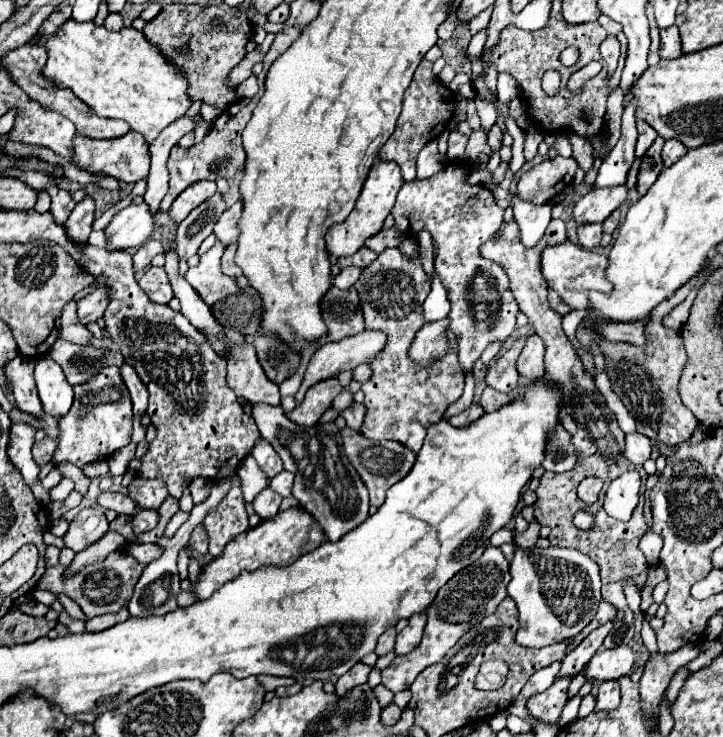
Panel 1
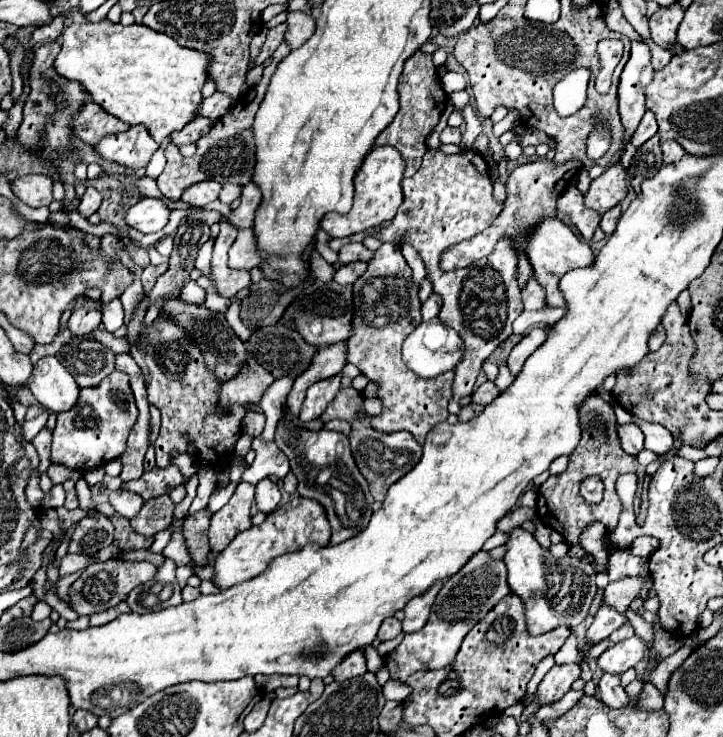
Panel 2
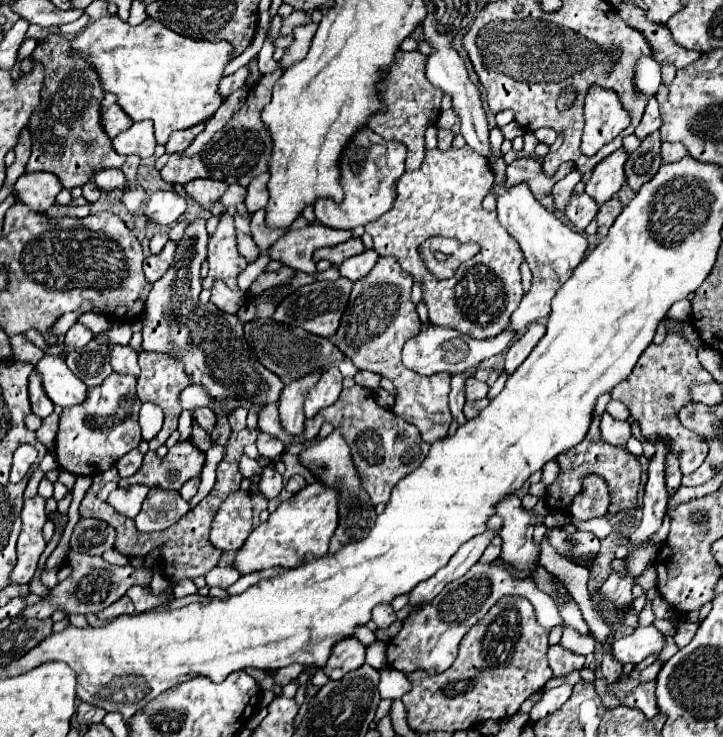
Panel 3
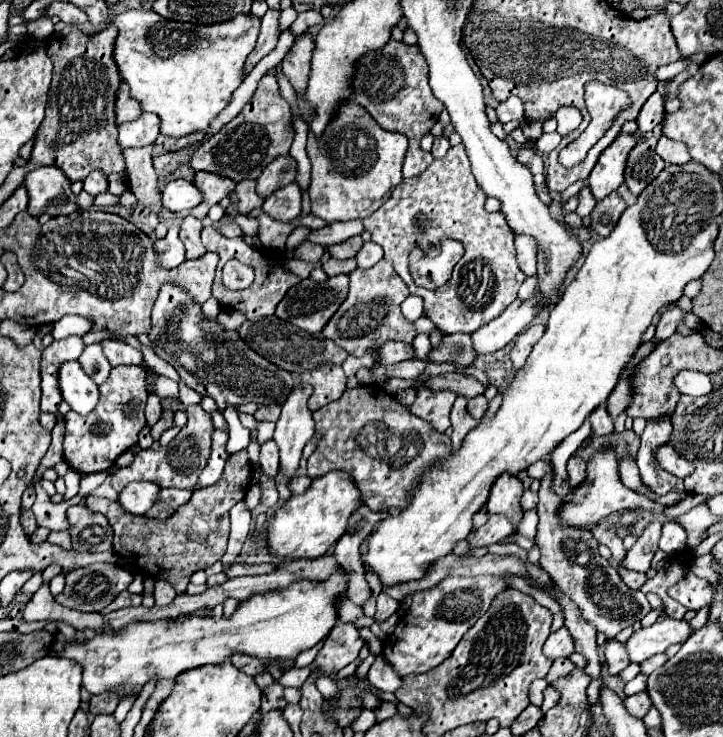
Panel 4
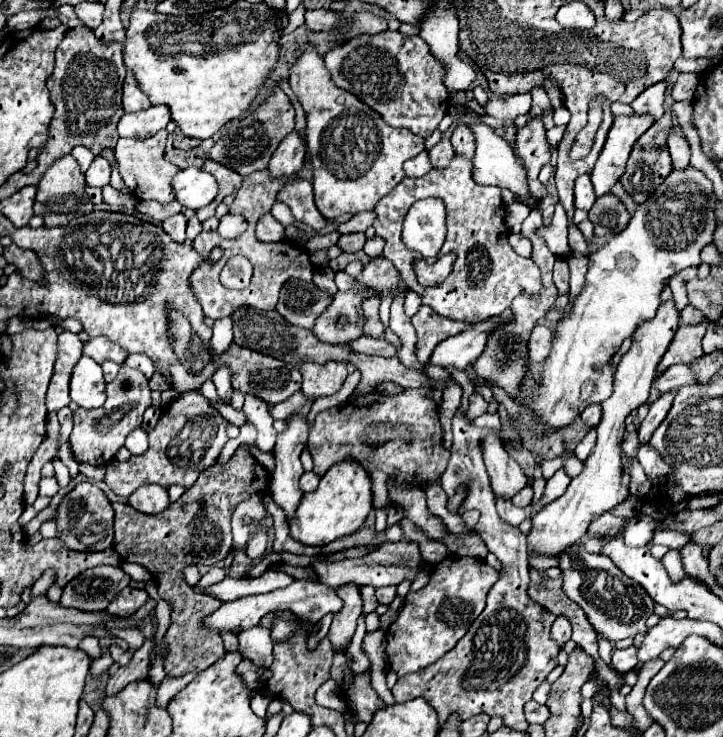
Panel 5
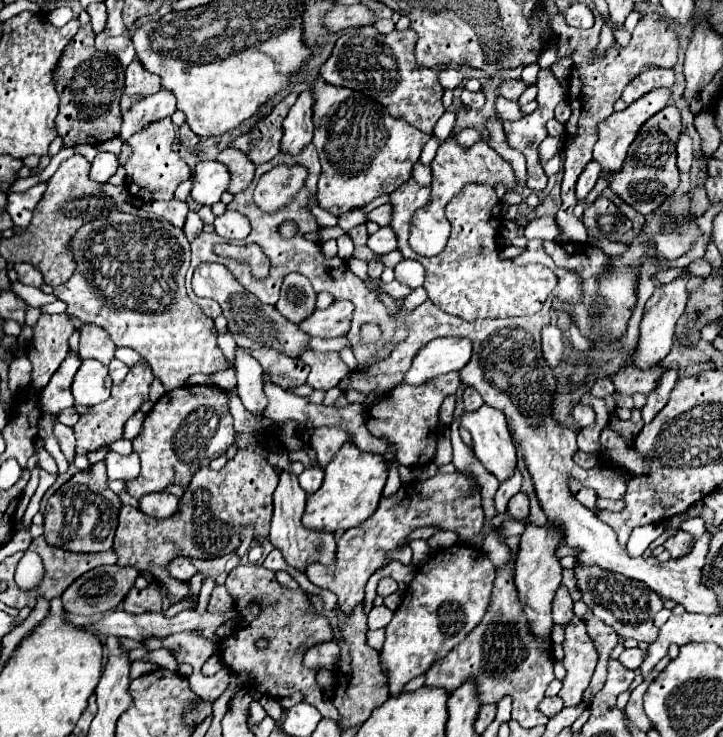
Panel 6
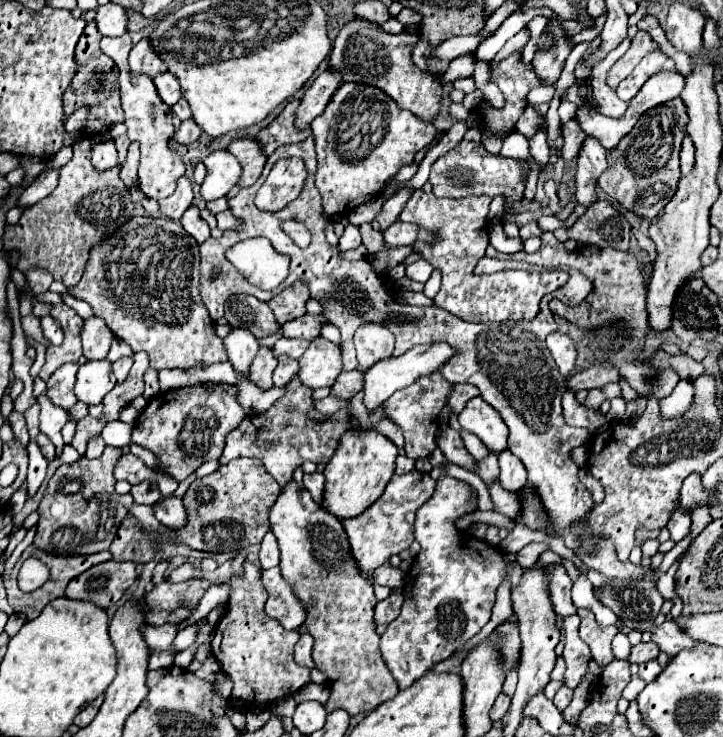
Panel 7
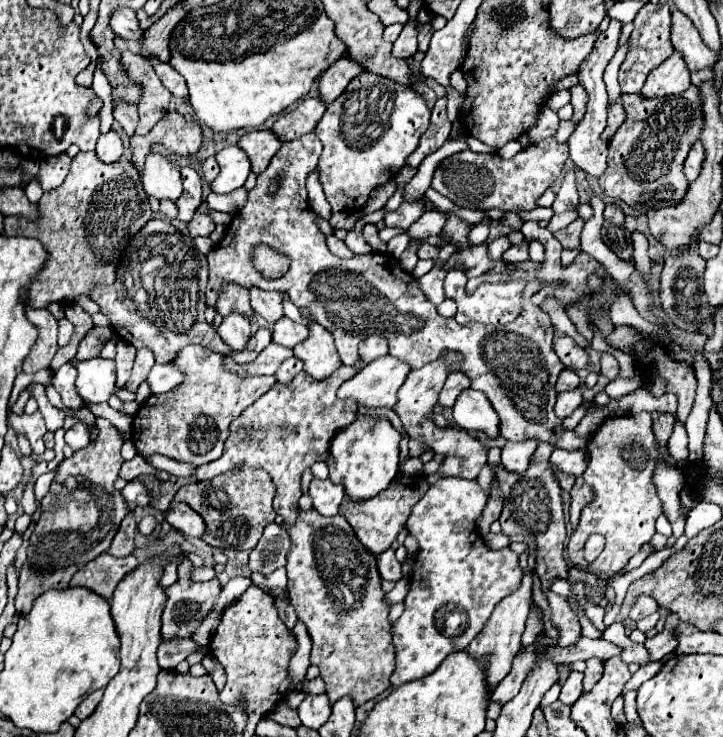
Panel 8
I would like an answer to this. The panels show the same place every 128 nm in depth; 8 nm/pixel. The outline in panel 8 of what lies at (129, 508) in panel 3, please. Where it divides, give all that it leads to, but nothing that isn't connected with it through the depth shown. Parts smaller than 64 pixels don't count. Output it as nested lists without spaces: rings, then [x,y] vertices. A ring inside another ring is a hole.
[[[170,502],[164,518],[168,524],[172,524],[176,530],[180,530],[186,536],[200,538],[204,534],[202,518],[184,502]]]

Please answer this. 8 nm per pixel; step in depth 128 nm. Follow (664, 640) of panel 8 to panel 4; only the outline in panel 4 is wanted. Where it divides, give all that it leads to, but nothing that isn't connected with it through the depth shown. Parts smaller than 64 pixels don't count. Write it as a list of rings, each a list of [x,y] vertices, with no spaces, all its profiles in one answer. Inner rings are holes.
[[[608,640],[604,656],[606,656],[606,666],[608,666],[610,674],[618,674],[630,664],[624,646],[620,642],[616,642],[616,640]]]

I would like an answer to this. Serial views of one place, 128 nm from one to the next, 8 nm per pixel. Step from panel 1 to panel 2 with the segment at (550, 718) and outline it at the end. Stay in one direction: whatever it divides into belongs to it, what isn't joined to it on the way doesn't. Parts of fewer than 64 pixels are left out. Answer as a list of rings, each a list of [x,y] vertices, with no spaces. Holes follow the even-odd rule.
[[[568,664],[568,666],[554,666],[544,680],[540,682],[538,690],[536,690],[536,698],[538,704],[554,704],[558,702],[572,686],[574,680],[580,678],[580,666],[576,664]]]

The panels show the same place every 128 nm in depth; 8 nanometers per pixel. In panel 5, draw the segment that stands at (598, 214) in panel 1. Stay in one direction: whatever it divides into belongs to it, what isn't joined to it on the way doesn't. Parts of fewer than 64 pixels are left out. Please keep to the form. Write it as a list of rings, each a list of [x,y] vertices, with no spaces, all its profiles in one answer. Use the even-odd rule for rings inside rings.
[[[616,116],[606,144],[596,160],[596,166],[590,174],[596,196],[604,196],[624,174],[624,166],[634,142],[652,126],[652,118],[646,116]]]

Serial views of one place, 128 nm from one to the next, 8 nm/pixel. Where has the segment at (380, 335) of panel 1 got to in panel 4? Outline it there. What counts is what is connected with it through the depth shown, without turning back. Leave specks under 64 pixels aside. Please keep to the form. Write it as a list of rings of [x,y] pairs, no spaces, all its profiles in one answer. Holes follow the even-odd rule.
[[[304,384],[294,386],[286,402],[282,404],[282,414],[276,422],[274,442],[280,448],[280,466],[288,478],[296,474],[302,448],[314,434],[312,412],[306,406],[310,394],[312,394],[312,386],[304,386]]]

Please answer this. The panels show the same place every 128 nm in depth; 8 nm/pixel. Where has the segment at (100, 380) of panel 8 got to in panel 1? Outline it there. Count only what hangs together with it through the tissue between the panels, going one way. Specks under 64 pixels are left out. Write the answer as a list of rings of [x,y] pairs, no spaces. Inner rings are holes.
[[[44,354],[34,360],[34,378],[38,386],[38,396],[42,400],[44,412],[56,418],[62,418],[68,414],[72,406],[72,386],[66,382],[60,366],[52,360],[50,354]]]

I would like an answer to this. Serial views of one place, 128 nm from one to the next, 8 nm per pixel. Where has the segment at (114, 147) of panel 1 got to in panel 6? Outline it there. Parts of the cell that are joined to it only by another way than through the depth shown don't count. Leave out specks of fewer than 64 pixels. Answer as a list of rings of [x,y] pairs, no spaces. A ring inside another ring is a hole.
[[[160,90],[140,102],[136,102],[132,108],[128,108],[122,114],[122,130],[120,130],[120,138],[126,140],[132,134],[140,132],[144,126],[162,120],[162,118],[170,118],[176,112],[176,98],[174,94],[168,94],[168,90]]]

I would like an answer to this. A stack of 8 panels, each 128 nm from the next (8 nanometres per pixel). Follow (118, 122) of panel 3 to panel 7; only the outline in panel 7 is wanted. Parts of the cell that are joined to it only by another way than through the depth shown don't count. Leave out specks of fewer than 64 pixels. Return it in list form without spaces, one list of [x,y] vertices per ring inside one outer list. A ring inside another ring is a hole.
[[[144,38],[130,52],[130,70],[132,74],[146,74],[150,78],[156,78],[168,68],[164,62],[160,62],[160,58],[156,58],[156,54],[152,54],[152,50],[148,50],[148,38]]]

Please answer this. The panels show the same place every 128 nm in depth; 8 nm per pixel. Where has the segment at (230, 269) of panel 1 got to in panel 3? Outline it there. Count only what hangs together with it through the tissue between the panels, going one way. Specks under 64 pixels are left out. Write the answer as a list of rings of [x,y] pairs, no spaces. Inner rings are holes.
[[[306,226],[298,230],[288,230],[282,238],[278,238],[270,250],[270,260],[278,260],[284,266],[314,274],[316,262],[312,260],[313,253],[320,248],[335,246],[348,240],[348,230],[332,230],[328,226]],[[236,232],[236,238],[238,242],[238,252],[240,252],[240,256],[250,264],[250,262],[254,262],[254,260],[258,260],[258,256],[260,256],[260,248],[256,246],[256,242],[252,240],[252,236],[250,234],[242,234],[242,232]]]

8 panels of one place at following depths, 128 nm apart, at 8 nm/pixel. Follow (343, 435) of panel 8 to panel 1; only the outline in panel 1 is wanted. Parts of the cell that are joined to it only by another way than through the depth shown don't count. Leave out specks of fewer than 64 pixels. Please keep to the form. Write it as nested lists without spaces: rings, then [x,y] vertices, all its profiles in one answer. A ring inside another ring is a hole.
[[[288,508],[272,520],[262,520],[256,528],[246,530],[244,534],[236,536],[228,546],[224,548],[222,556],[214,558],[210,564],[206,564],[200,570],[198,582],[192,586],[192,592],[196,600],[206,600],[212,596],[214,590],[218,590],[224,582],[236,578],[242,570],[258,570],[260,566],[290,566],[300,556],[308,554],[310,550],[318,548],[324,540],[324,532],[320,530],[318,522],[302,508]]]

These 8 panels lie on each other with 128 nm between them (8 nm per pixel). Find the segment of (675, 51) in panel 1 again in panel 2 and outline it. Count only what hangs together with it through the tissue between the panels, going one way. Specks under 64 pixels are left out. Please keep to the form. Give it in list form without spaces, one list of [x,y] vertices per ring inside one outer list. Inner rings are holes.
[[[680,4],[672,6],[672,10],[658,10],[652,18],[650,18],[650,32],[652,32],[652,40],[660,46],[670,50],[676,44],[676,30],[678,24],[682,22],[684,10],[680,8]]]

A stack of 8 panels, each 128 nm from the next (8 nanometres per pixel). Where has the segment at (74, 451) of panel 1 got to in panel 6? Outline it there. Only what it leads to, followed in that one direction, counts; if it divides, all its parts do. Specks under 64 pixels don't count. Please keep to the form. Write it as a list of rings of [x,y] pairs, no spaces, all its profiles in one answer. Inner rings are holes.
[[[138,364],[138,366],[130,368],[124,382],[112,386],[112,394],[106,402],[100,402],[100,404],[88,408],[88,412],[82,414],[76,422],[76,426],[74,426],[76,454],[88,454],[92,450],[98,450],[102,446],[110,446],[112,442],[120,440],[122,434],[124,434],[124,422],[140,410],[142,402],[148,400],[148,394],[150,394],[148,390],[150,390],[152,380],[154,380],[154,376],[152,376],[150,366],[148,364]]]

